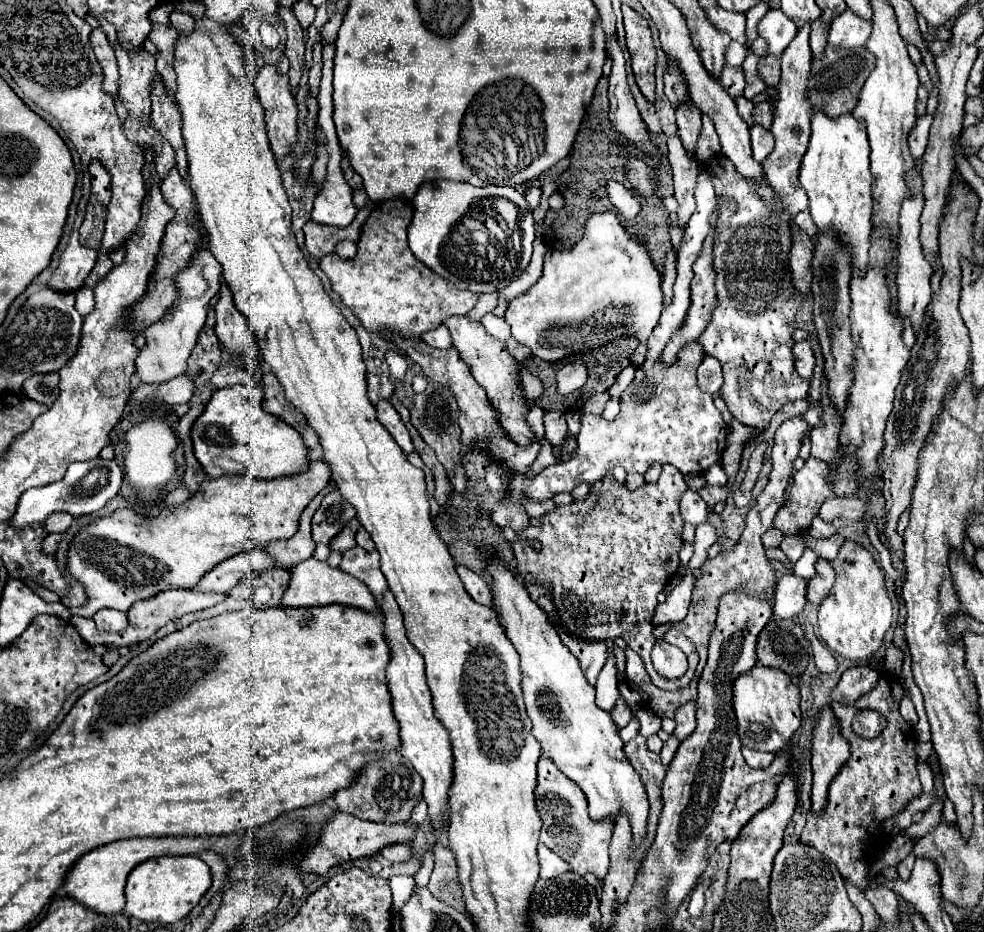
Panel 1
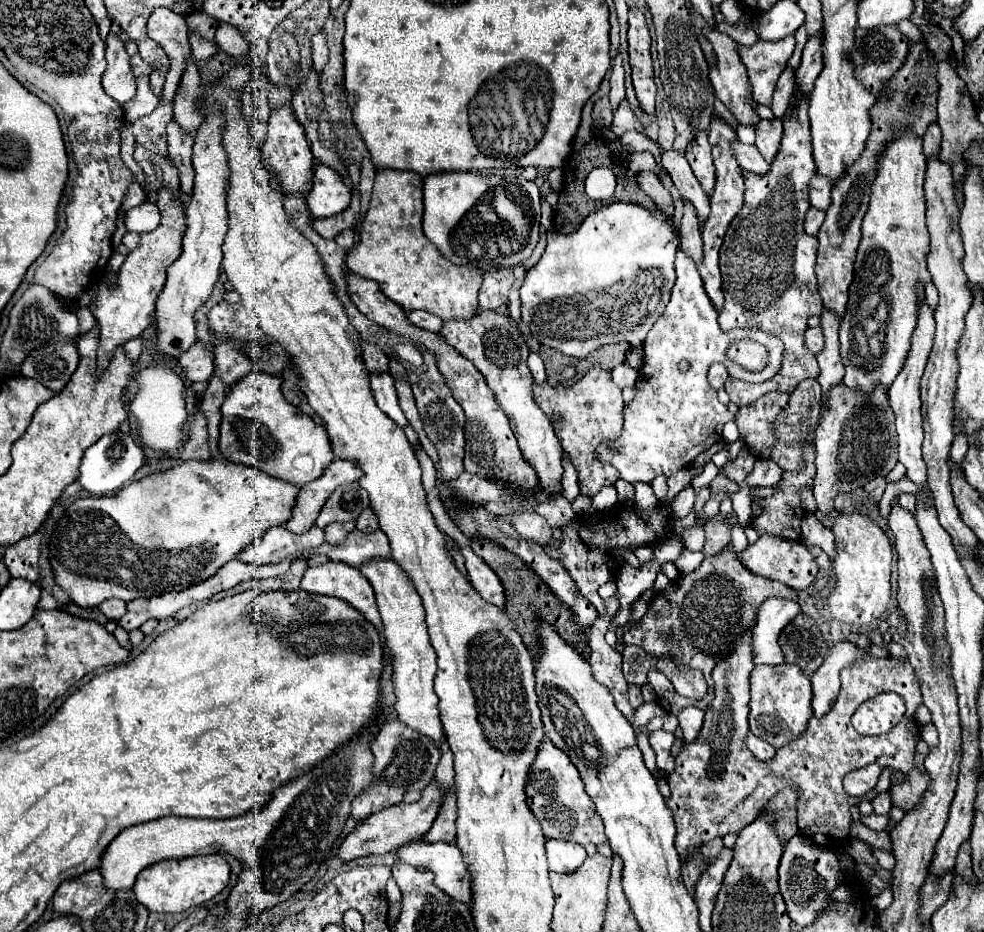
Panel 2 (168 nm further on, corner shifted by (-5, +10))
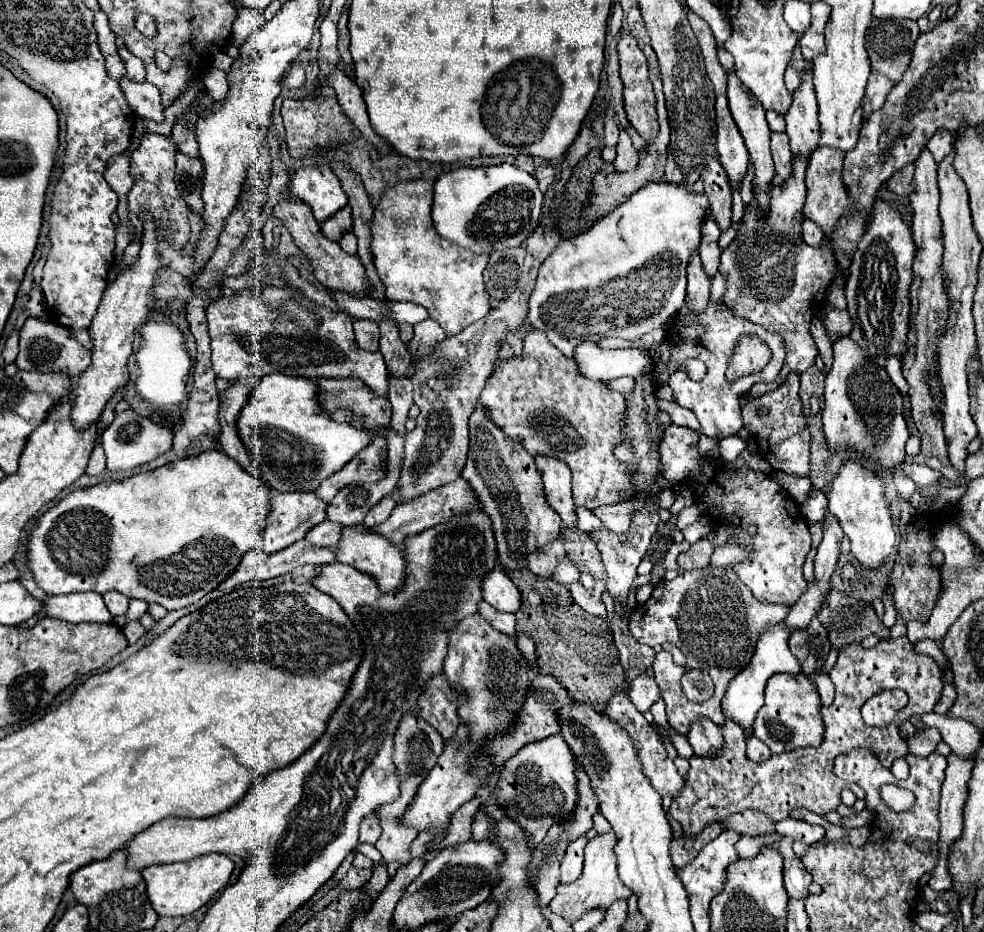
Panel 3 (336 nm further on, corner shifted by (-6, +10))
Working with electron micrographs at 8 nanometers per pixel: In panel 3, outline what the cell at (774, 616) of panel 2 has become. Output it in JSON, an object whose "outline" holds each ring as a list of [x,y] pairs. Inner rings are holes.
{"outline":[[[784,623],[768,627],[764,631],[762,639],[756,645],[752,661],[748,663],[748,667],[742,673],[738,673],[738,677],[734,677],[734,681],[730,681],[730,685],[728,685],[726,693],[724,693],[722,713],[728,715],[730,719],[734,719],[736,723],[740,723],[744,733],[746,733],[746,737],[752,735],[754,717],[756,717],[756,713],[760,711],[760,707],[764,703],[764,685],[766,685],[768,677],[772,677],[776,673],[798,673],[800,671],[798,659],[788,649],[788,637],[790,637],[790,631],[786,629]]]}

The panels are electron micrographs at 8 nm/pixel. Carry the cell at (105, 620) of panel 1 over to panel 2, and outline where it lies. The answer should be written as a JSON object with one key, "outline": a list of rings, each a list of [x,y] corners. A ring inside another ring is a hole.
{"outline":[[[107,599],[107,601],[103,601],[97,609],[99,609],[107,619],[115,621],[115,619],[119,619],[119,617],[123,617],[123,615],[127,613],[127,603],[121,601],[121,599]]]}

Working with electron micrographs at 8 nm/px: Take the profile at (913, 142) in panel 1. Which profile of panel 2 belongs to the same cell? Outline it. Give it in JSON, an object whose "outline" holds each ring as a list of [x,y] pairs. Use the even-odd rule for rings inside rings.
{"outline":[[[937,123],[929,125],[927,133],[923,135],[923,151],[925,155],[933,155],[939,151],[939,143],[941,143],[941,129]]]}

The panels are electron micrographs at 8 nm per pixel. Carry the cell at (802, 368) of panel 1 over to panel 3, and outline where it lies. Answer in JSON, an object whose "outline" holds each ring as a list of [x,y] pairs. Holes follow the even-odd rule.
{"outline":[[[832,309],[826,317],[824,317],[824,325],[826,325],[826,331],[828,331],[828,337],[832,341],[840,339],[840,337],[846,337],[852,329],[852,321],[850,321],[850,315],[848,311],[840,311],[840,309]]]}

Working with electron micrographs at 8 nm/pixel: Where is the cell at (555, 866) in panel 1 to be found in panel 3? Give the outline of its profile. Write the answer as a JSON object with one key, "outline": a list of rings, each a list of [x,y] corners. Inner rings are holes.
{"outline":[[[580,837],[568,845],[564,861],[562,861],[560,883],[574,883],[580,877],[582,867],[584,867],[584,845],[586,843],[588,843],[588,839]]]}

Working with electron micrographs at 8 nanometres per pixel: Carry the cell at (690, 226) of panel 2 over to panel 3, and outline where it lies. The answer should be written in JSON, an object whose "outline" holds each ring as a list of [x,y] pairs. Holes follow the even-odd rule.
{"outline":[[[698,255],[692,257],[688,265],[688,293],[686,305],[692,313],[702,313],[710,303],[710,279],[702,269],[702,261]]]}

